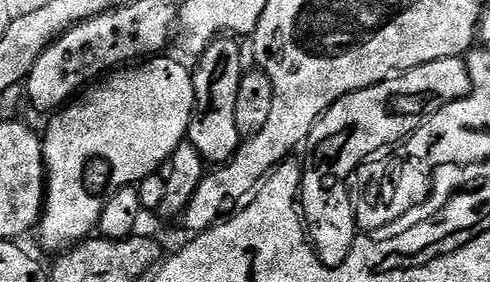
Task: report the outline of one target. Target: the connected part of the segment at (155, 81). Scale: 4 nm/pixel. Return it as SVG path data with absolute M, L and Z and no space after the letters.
M154 57L149 61L143 62L141 65L130 65L125 69L115 70L113 73L105 76L103 87L95 86L95 91L87 90L81 96L82 103L79 101L71 102L69 105L63 106L61 110L53 116L54 119L46 127L46 135L42 139L42 162L44 164L44 206L40 216L40 231L42 227L42 243L48 250L53 253L61 252L63 249L69 249L74 244L81 242L87 238L97 228L98 218L104 209L106 200L111 194L112 189L120 187L129 187L137 184L138 180L145 175L153 175L159 170L158 166L165 164L169 160L173 151L180 146L186 139L186 130L190 124L190 118L194 112L194 76L191 68L185 67L182 63L177 63L174 59L162 59L166 57Z

